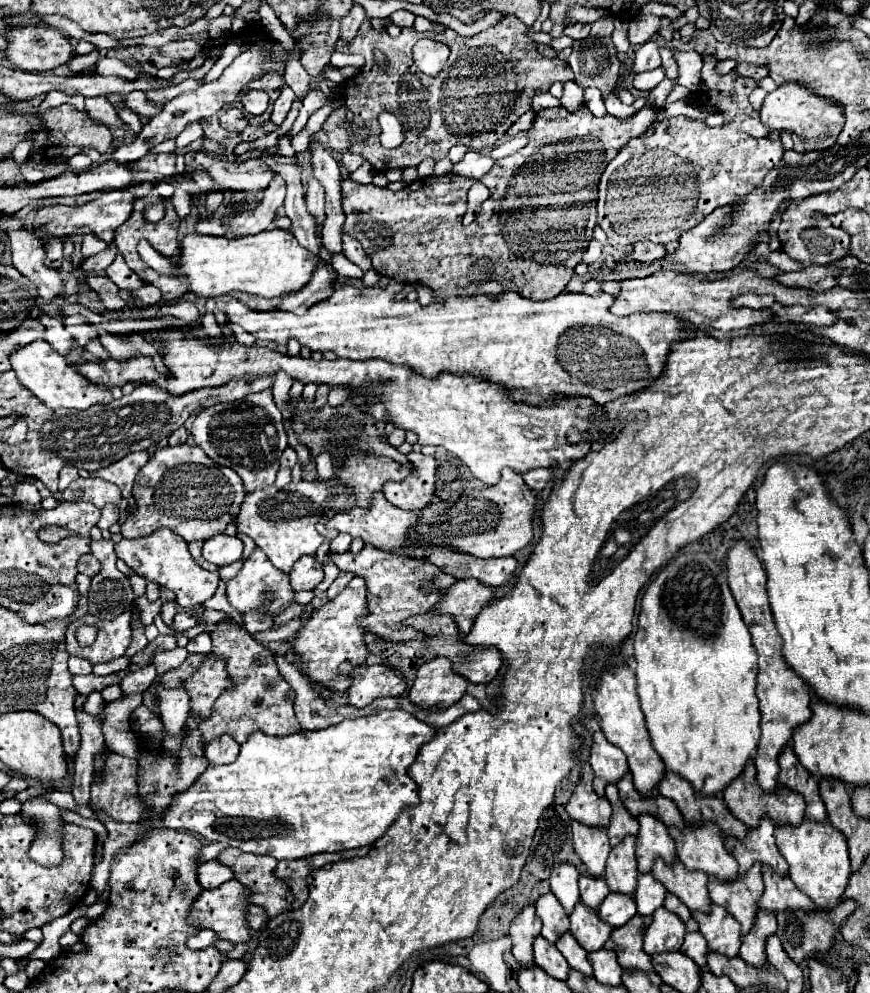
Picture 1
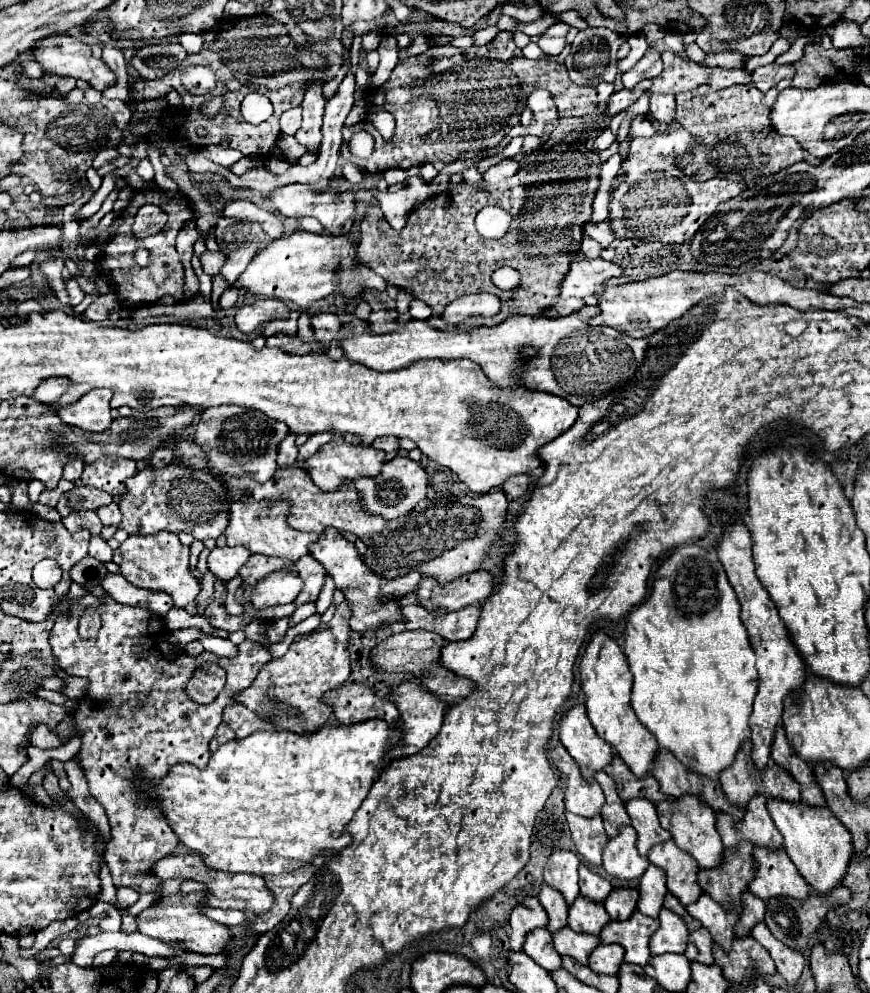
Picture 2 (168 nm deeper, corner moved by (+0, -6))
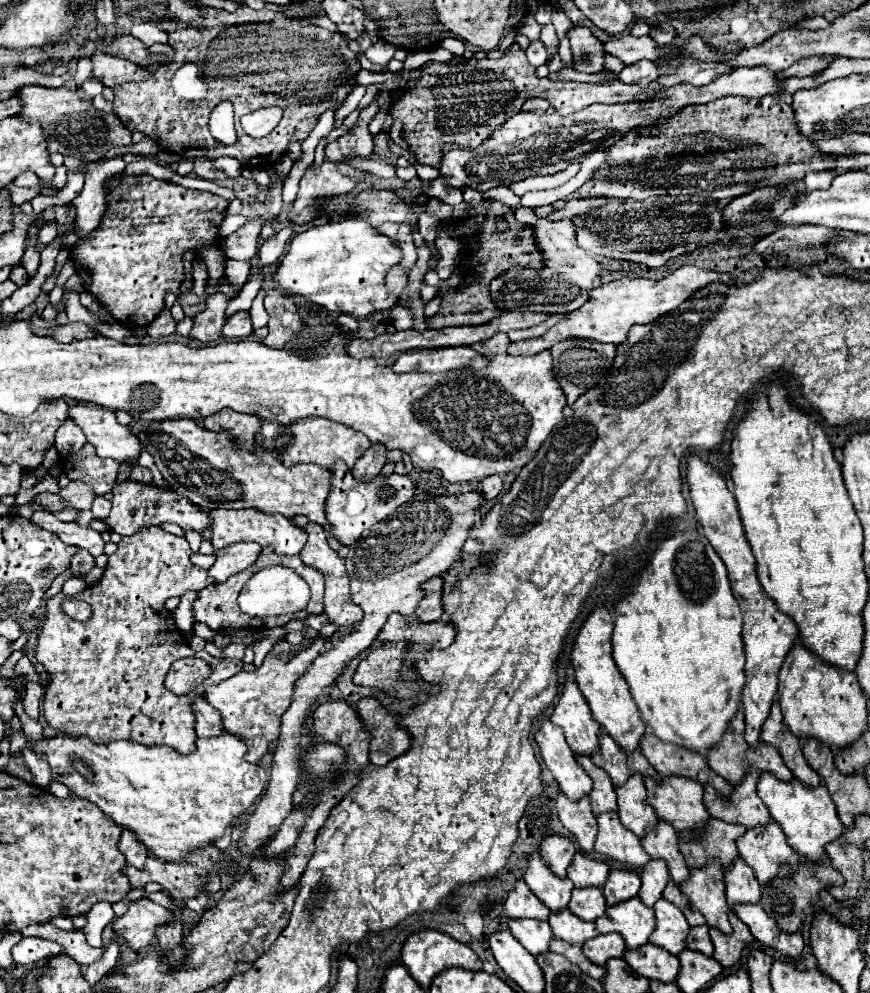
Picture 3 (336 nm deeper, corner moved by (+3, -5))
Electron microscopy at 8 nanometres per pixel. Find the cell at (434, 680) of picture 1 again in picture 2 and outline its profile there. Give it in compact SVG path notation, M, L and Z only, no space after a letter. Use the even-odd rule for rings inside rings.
M401 683L391 695L391 701L395 701L399 715L403 719L403 743L393 747L395 757L405 757L405 755L413 755L417 751L421 751L421 747L425 747L431 737L435 737L443 725L443 717L449 709L449 705L439 699L437 695L431 695L431 691L423 691L423 685L415 685L415 683Z

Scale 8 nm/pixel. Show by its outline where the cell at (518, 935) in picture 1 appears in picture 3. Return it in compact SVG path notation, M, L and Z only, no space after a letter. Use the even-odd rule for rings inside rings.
M516 882L516 886L508 892L504 908L506 908L508 918L548 920L550 916L550 910L528 890L524 882Z

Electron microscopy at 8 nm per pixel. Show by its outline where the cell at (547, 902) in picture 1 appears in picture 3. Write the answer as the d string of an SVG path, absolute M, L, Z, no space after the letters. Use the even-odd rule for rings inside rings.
M536 850L528 860L524 882L552 912L568 906L570 892L574 888L568 878L556 878L552 870L548 870L548 862L540 858L540 850Z

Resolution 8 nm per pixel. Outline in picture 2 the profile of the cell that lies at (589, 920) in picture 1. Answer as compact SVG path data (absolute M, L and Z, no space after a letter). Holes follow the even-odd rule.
M577 897L575 903L569 907L569 927L577 933L599 935L601 929L607 925L609 915L601 903L593 903L585 897Z

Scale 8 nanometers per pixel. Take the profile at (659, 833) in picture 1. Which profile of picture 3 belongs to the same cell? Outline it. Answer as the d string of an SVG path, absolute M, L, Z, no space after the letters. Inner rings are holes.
M632 774L632 778L622 784L614 786L618 796L618 814L622 824L632 830L638 838L644 838L648 828L654 828L658 822L658 816L654 814L654 808L648 804L644 780L640 774Z

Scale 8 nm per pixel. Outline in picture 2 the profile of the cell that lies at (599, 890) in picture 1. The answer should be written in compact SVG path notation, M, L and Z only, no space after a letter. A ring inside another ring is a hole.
M585 865L579 867L579 887L581 887L581 897L595 901L595 903L603 903L607 899L609 891L613 889L607 879L589 871Z

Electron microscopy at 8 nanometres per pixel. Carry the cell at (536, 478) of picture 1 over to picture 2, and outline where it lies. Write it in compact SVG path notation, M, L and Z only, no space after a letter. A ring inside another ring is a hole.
M515 475L503 483L503 491L507 493L507 497L513 497L513 499L525 495L529 491L529 487L531 487L529 475Z

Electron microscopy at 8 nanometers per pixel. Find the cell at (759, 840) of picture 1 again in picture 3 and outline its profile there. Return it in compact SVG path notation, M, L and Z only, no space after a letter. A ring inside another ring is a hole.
M748 768L740 784L734 786L728 798L720 798L712 786L704 786L704 806L712 818L736 822L746 828L766 826L770 822L770 812L756 794L756 784L760 770Z

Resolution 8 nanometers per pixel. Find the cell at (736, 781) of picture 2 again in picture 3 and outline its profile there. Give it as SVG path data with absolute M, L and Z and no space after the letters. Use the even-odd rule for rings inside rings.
M738 708L738 714L734 714L734 720L728 724L728 730L724 732L724 738L720 738L718 746L714 746L708 754L706 754L706 760L710 764L710 768L720 774L722 778L726 778L730 784L738 784L746 770L748 768L758 768L758 770L768 770L772 772L776 778L780 780L792 780L792 772L788 770L788 766L784 764L782 756L778 754L778 750L774 746L768 746L766 742L758 742L758 746L750 746L746 740L744 740L744 712L742 708Z

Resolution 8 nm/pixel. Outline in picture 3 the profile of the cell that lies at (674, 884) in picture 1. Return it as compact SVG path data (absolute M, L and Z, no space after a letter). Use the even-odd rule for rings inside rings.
M660 820L656 824L656 830L650 830L642 838L642 846L650 854L650 858L666 860L670 876L676 884L682 884L690 876L688 866L684 862L684 856L678 850L678 834L672 828L672 824Z

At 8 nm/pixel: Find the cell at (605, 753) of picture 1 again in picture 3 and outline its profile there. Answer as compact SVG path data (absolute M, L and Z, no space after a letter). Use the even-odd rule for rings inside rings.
M568 678L564 684L564 692L554 706L550 716L552 724L564 730L566 742L574 754L590 756L600 748L598 744L598 730L600 726L594 722L592 712L588 708L586 698L582 696L574 678Z

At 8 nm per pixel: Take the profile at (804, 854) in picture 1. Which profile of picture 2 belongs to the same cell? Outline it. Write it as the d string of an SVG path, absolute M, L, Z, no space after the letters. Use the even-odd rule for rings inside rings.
M769 799L767 809L779 833L785 839L783 845L789 859L795 863L797 871L807 881L811 891L819 895L827 895L827 891L833 891L835 887L839 887L849 867L853 845L851 845L849 831L835 819L835 815L827 807L817 809L817 807L805 807L805 803L793 805L779 799Z

